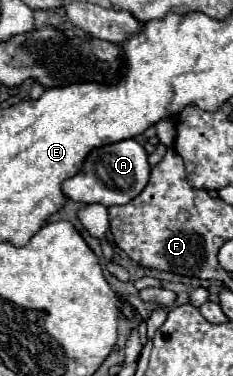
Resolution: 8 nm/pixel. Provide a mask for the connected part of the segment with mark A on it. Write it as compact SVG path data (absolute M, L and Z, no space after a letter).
M125 139L113 145L93 149L85 159L83 169L63 183L63 193L77 203L101 203L105 207L125 205L145 189L149 181L149 171L151 165L147 161L145 147L135 139Z

